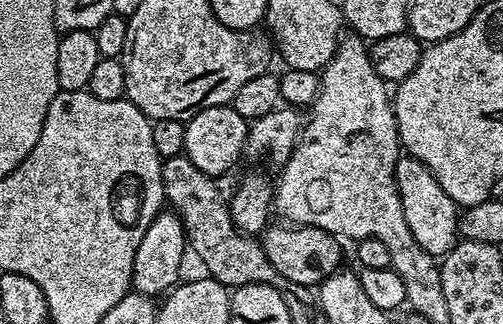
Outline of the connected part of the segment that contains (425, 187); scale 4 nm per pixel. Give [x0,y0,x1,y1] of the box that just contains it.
[395,155,459,259]

